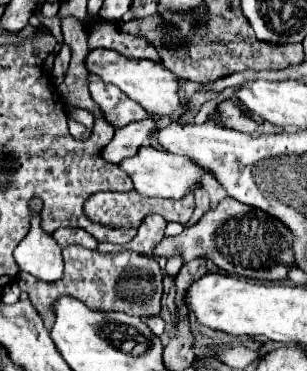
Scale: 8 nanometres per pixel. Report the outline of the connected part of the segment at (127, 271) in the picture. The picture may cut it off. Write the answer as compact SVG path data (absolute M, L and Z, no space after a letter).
M70 246L64 248L64 276L60 280L44 282L22 272L16 282L40 312L46 330L50 330L54 324L54 302L60 296L72 296L98 312L124 312L138 318L160 316L162 310L162 270L156 258L132 250L124 250L118 254L100 254L82 246Z

